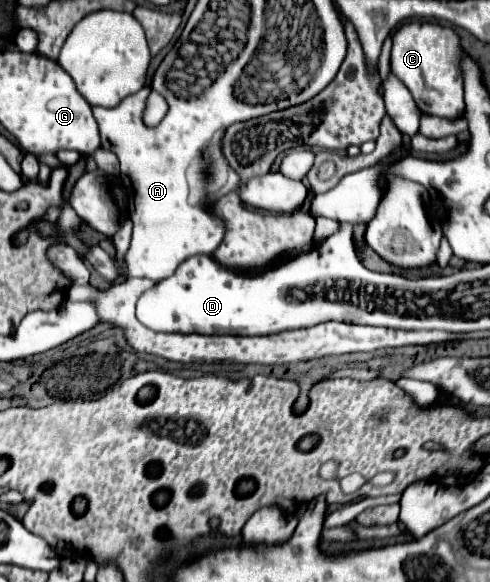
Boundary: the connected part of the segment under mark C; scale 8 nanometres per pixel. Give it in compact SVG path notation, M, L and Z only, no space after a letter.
M412 21L392 35L392 73L408 87L418 109L428 115L458 119L464 113L462 59L466 51L454 29Z

